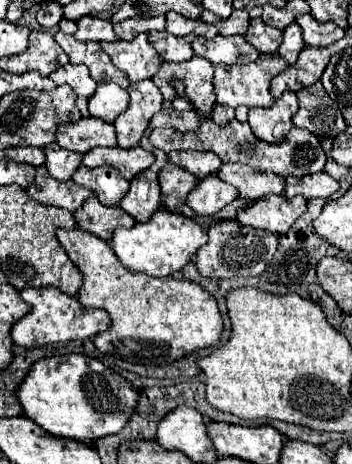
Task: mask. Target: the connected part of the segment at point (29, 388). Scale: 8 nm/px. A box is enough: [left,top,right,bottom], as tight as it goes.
[16,354,138,444]

